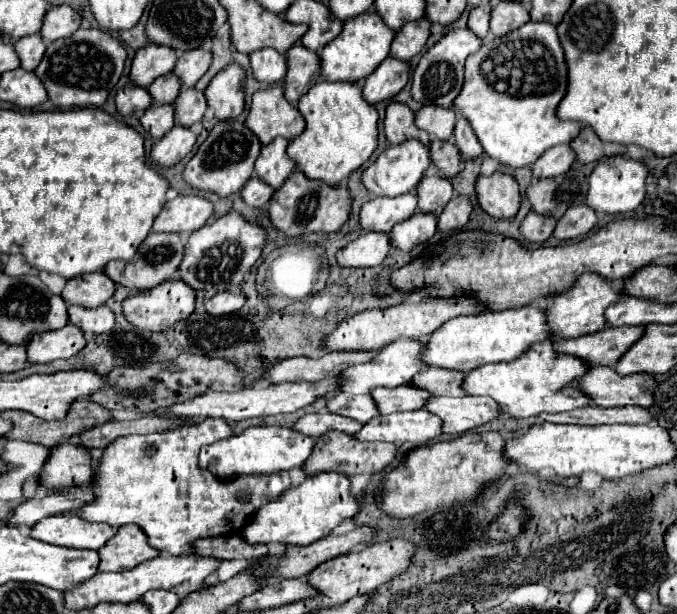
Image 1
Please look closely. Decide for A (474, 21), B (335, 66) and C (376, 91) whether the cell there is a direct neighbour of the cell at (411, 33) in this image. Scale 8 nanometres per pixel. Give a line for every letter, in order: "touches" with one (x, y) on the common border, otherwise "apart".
A: apart
B: touches (391, 42)
C: touches (399, 58)

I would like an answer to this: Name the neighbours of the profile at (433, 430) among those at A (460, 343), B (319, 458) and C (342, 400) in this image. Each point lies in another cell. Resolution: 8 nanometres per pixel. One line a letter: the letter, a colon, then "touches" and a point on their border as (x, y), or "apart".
A: apart
B: touches (374, 440)
C: touches (370, 419)

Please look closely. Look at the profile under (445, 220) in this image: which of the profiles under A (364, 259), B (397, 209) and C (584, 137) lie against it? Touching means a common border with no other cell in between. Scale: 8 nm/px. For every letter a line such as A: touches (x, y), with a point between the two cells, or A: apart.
A: apart
B: apart
C: apart

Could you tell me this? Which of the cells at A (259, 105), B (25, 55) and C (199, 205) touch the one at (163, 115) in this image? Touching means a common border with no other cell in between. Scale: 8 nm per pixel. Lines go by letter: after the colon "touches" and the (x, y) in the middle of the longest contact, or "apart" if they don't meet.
A: apart
B: apart
C: apart

